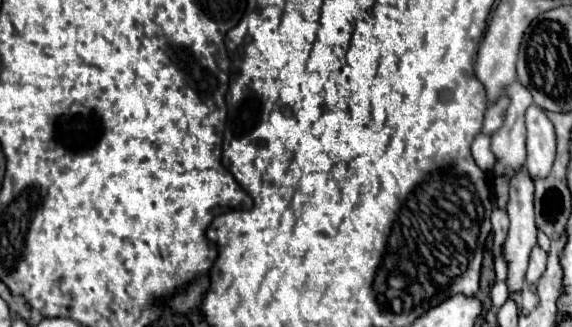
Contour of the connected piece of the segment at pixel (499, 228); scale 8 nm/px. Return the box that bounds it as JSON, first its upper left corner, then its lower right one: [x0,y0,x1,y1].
[491,208,509,256]

